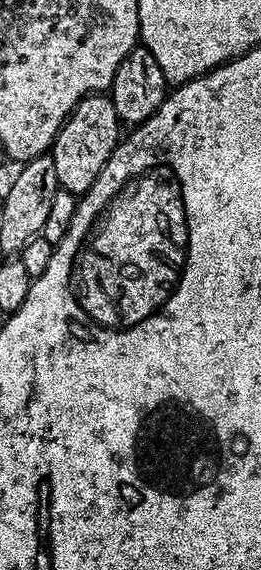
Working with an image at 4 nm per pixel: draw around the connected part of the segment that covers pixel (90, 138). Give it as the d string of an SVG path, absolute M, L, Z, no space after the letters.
M109 94L85 95L75 105L74 112L67 117L49 152L56 165L56 181L61 190L81 197L90 188L92 181L100 177L100 169L104 169L108 157L112 157L120 142L118 127L120 128L120 120L116 113L116 105L111 101Z

